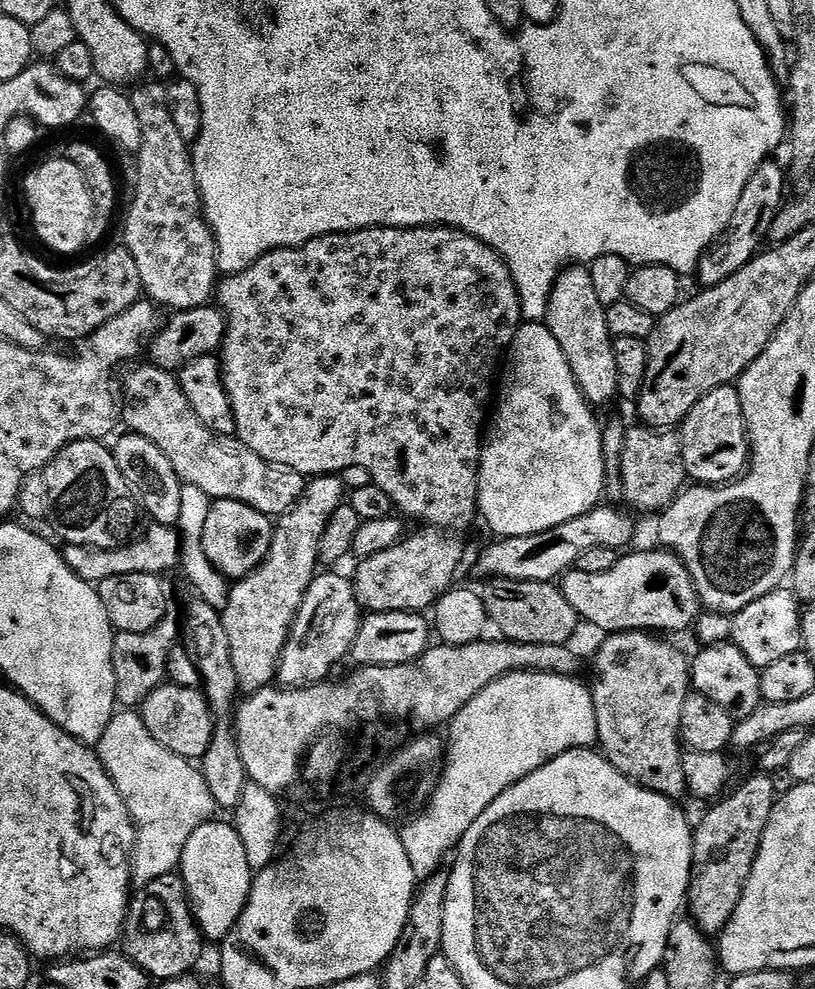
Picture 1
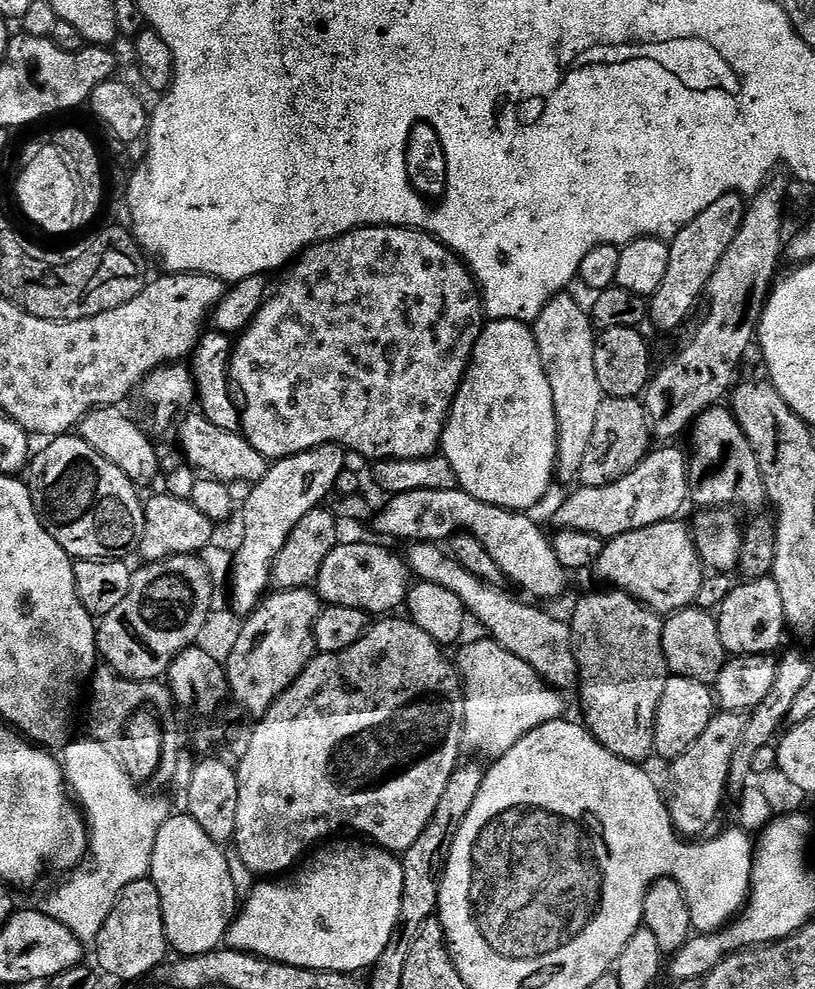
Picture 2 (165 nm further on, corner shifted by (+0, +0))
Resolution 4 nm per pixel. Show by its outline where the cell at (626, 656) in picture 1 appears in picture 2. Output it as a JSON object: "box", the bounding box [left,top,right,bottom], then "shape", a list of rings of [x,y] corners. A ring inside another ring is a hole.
{"box":[570,590,669,762],"shape":[[[604,590],[584,596],[570,617],[573,652],[578,669],[578,693],[584,703],[583,723],[610,754],[644,762],[655,749],[658,704],[669,678],[662,650],[664,620],[628,592]]]}

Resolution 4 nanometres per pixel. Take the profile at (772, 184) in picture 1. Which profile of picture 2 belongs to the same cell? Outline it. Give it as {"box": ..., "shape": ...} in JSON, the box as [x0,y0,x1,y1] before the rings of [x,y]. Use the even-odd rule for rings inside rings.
{"box":[648,194,746,332],"shape":[[[733,194],[718,198],[694,222],[690,222],[677,236],[671,237],[668,249],[670,250],[670,266],[666,270],[666,278],[662,280],[662,286],[650,297],[648,306],[648,320],[660,332],[676,332],[688,320],[688,315],[696,308],[696,303],[701,303],[702,297],[707,290],[707,284],[710,282],[711,275],[718,269],[718,264],[722,256],[726,254],[727,247],[735,240],[746,213],[746,200],[743,195]]]}

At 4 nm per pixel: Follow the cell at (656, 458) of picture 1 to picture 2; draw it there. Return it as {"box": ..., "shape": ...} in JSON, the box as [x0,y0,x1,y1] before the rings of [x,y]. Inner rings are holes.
{"box":[579,398,654,488],"shape":[[[606,398],[598,406],[598,422],[594,422],[594,434],[586,450],[586,458],[582,458],[579,483],[585,488],[597,488],[630,474],[644,461],[653,447],[652,443],[654,437],[648,416],[639,399]]]}

